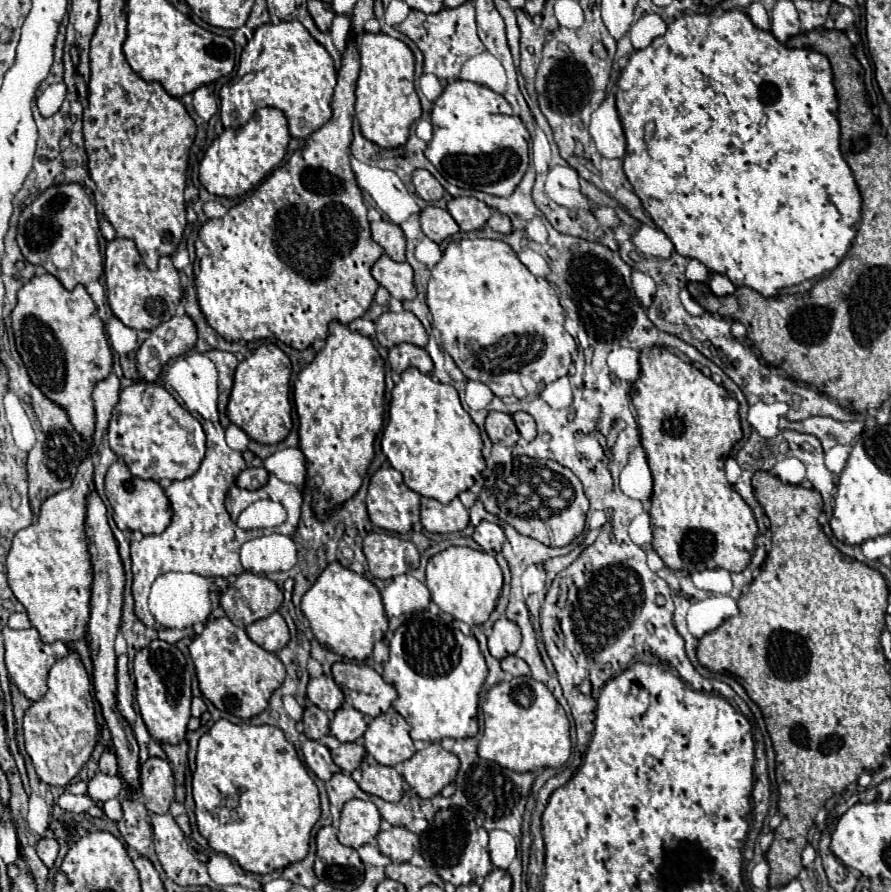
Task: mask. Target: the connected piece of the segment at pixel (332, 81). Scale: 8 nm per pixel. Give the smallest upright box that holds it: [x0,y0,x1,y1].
[220,21,336,139]

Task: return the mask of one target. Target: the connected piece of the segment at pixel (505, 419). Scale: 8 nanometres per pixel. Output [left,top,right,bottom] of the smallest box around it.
[486,411,520,447]

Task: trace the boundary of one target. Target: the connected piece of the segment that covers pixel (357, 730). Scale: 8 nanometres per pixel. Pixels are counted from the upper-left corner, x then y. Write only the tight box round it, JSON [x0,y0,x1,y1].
[330,705,368,743]

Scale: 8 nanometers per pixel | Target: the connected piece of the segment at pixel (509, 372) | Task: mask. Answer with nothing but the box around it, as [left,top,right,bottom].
[426,239,576,399]

